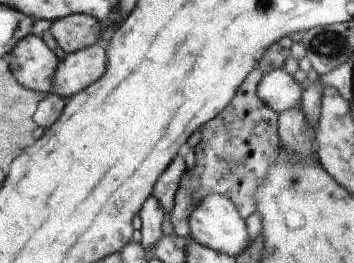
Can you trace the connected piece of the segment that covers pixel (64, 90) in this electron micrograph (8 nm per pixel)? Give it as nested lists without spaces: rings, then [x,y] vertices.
[[[97,43],[84,50],[68,54],[62,65],[55,72],[51,82],[50,93],[58,95],[60,98],[70,98],[75,94],[79,94],[80,91],[87,90],[93,82],[98,81],[102,77],[102,73],[104,73],[106,67],[108,67],[108,59],[104,44]]]

